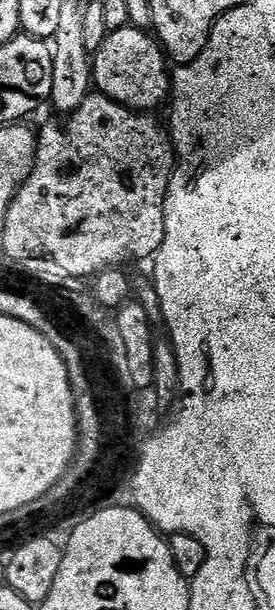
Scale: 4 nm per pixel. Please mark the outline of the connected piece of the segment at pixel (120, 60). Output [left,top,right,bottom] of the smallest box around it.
[91,24,170,112]

